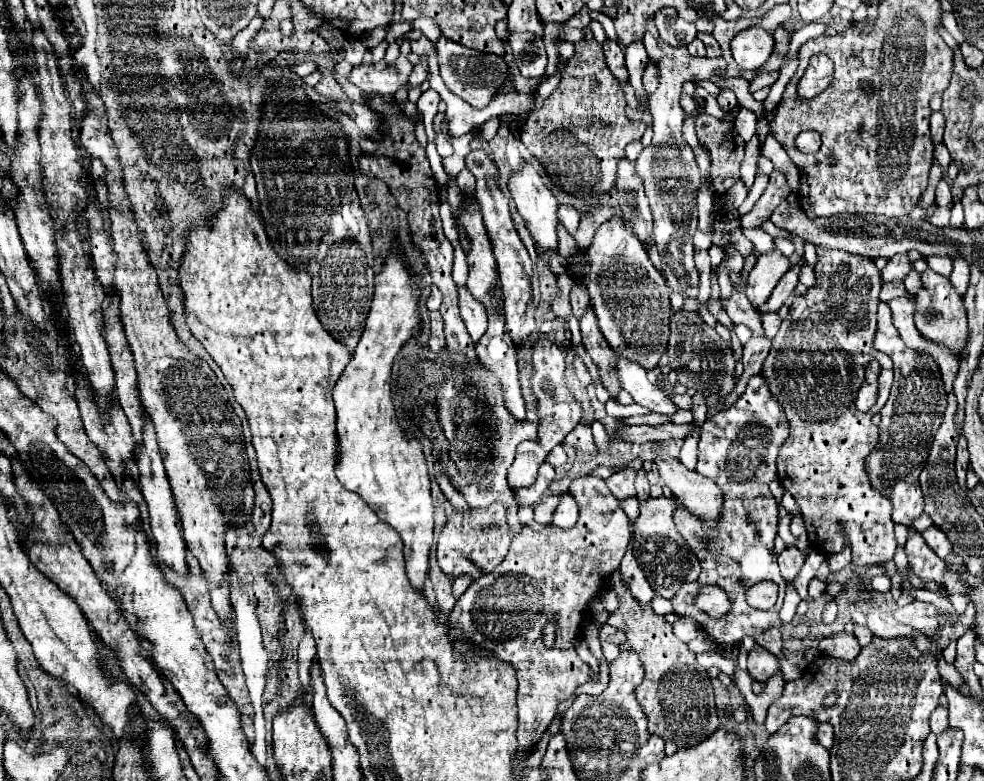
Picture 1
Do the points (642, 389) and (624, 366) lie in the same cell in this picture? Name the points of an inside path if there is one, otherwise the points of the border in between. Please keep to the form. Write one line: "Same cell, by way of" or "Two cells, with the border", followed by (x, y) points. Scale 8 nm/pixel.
Same cell, by way of (633, 378)

